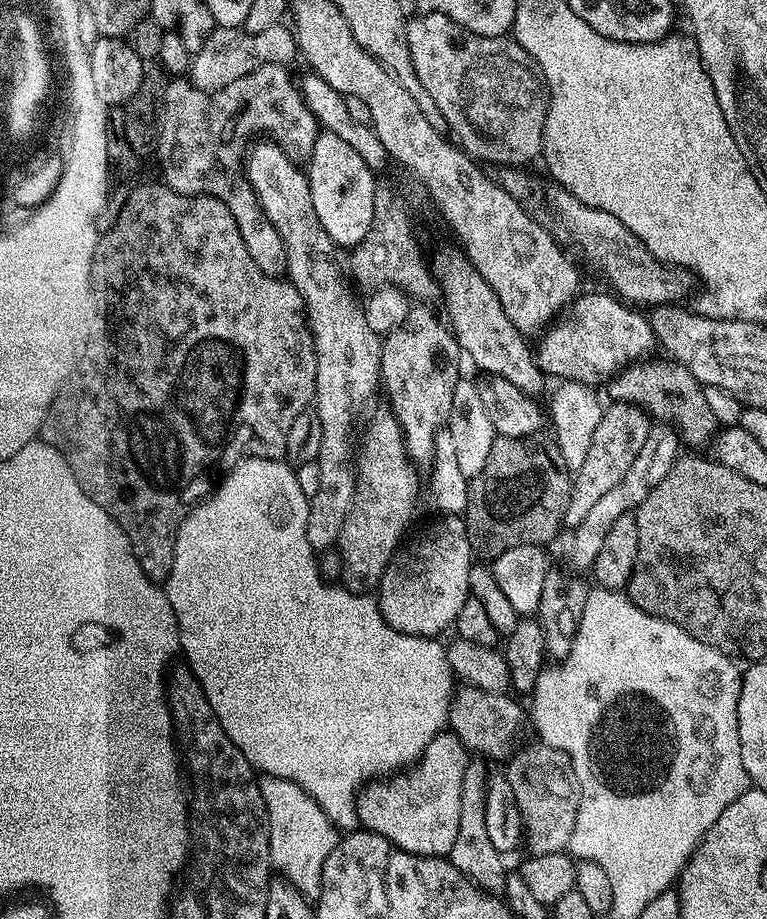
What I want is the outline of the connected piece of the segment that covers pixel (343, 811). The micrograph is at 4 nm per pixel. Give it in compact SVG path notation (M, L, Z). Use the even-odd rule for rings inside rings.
M250 456L240 460L228 469L211 495L199 501L182 522L176 535L174 562L166 581L166 591L180 631L180 652L188 659L185 660L186 667L202 686L206 702L210 702L230 742L242 750L257 773L297 783L328 815L332 825L340 830L352 830L358 824L356 797L360 789L373 780L387 778L415 764L435 736L445 731L454 695L454 677L448 649L443 643L439 644L439 639L394 630L394 626L382 618L379 603L371 595L351 592L339 583L328 583L322 578L317 564L318 554L306 539L309 499L309 493L298 482L296 472L283 459L263 460Z

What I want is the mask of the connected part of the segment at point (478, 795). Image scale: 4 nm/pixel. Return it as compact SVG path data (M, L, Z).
M480 758L469 759L468 769L462 778L462 815L458 818L458 835L454 837L454 846L448 852L447 859L451 860L461 874L471 884L476 885L482 892L500 894L504 890L506 867L502 854L494 850L486 831L486 810L484 809L484 793L490 779L490 772L484 769L485 761Z

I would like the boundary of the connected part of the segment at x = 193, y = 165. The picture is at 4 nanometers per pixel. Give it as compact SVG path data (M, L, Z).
M283 64L258 66L258 70L230 82L230 86L222 86L222 90L217 92L198 90L198 86L194 86L187 78L169 79L164 85L164 97L160 103L160 137L155 150L155 155L160 156L163 183L178 194L212 196L218 202L225 204L230 214L234 214L238 234L242 234L242 242L246 250L250 250L254 266L258 266L258 270L266 274L278 277L283 277L288 267L286 246L282 242L282 234L278 234L278 230L274 230L274 226L266 218L250 186L248 176L244 173L244 157L253 138L273 140L294 161L304 162L311 157L314 144L320 137L322 129L314 118L310 106L306 106L297 81L294 76L292 80L288 71L289 69Z

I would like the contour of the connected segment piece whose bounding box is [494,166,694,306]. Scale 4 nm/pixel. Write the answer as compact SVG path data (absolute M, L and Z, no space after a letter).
M504 166L495 173L496 183L517 200L525 210L536 219L544 229L553 236L557 244L569 246L573 244L584 255L584 260L596 272L601 272L608 279L607 287L619 299L631 302L636 306L648 304L670 304L680 302L694 285L693 273L686 268L678 268L663 264L633 232L626 230L614 214L606 214L606 210L598 210L594 206L586 206L570 194L570 190L561 188L555 182L545 186L536 176L520 166Z

